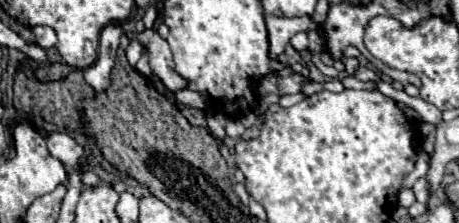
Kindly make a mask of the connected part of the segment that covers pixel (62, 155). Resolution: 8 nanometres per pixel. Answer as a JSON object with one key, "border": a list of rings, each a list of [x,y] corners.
{"border":[[[51,132],[45,140],[47,140],[47,148],[49,148],[53,158],[63,162],[65,166],[77,166],[79,164],[81,156],[83,156],[83,146],[77,144],[75,138],[71,138],[65,132]]]}

